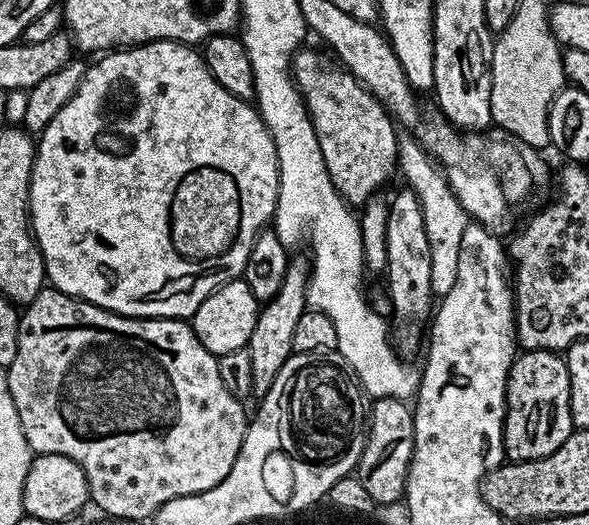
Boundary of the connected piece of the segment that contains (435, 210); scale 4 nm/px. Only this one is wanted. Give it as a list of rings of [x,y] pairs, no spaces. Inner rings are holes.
[[[405,126],[395,129],[397,134],[397,158],[398,172],[404,176],[405,185],[413,189],[417,200],[421,204],[421,212],[424,214],[424,228],[427,231],[430,258],[432,260],[431,278],[429,284],[432,286],[435,297],[441,298],[448,294],[455,286],[458,272],[458,254],[460,254],[464,228],[470,223],[469,216],[460,206],[459,200],[455,198],[446,177],[441,169],[427,155],[419,143],[415,141],[413,131]],[[408,143],[413,148],[408,148]]]

